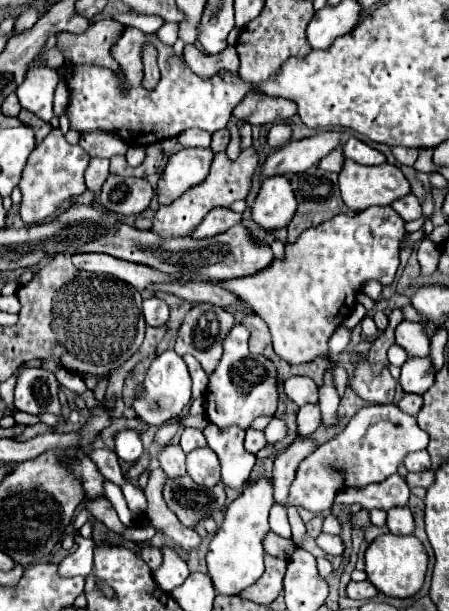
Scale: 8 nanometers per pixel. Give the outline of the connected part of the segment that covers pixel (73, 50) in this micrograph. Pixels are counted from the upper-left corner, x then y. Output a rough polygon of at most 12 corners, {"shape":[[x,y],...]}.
{"shape":[[98,20],[84,34],[58,34],[68,64],[118,72],[110,56],[124,26]]}

